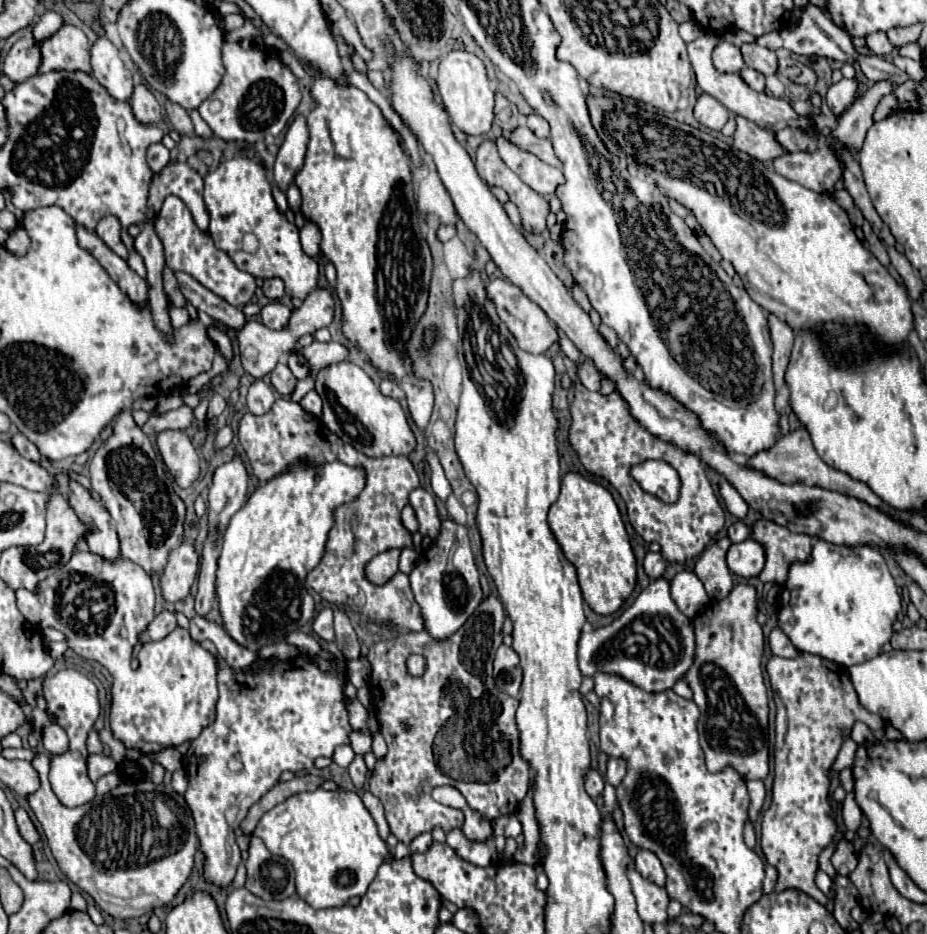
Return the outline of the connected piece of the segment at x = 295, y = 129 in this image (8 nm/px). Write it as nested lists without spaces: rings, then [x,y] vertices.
[[[296,116],[278,150],[278,158],[274,166],[274,180],[282,192],[286,192],[286,188],[294,182],[294,176],[302,168],[306,146],[308,146],[306,118]]]

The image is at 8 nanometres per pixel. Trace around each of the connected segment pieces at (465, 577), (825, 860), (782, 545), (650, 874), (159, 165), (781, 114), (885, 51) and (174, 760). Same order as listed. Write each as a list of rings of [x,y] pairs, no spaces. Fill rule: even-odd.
[[[450,518],[442,520],[438,538],[422,554],[422,558],[410,572],[410,586],[420,606],[424,628],[434,640],[446,640],[470,618],[470,614],[482,602],[482,588],[480,588],[480,574],[476,570],[474,556],[470,550],[466,526]],[[454,536],[458,538],[458,544],[454,544]]]
[[[838,832],[838,834],[836,834],[836,838],[834,838],[834,842],[830,844],[830,848],[826,848],[824,852],[821,852],[818,858],[819,868],[822,871],[826,872],[828,876],[830,876],[830,878],[832,879],[835,878],[835,876],[837,875],[837,872],[832,866],[832,863],[830,861],[830,856],[832,856],[832,852],[834,852],[834,846],[836,846],[836,842],[838,842],[838,840],[842,838],[842,836],[844,836],[844,834],[842,834],[842,832]]]
[[[756,520],[752,524],[750,536],[760,542],[766,552],[766,564],[758,576],[762,582],[784,584],[790,562],[806,562],[810,558],[810,536],[794,534],[788,528],[782,528],[780,524],[774,524],[772,520]]]
[[[640,850],[640,852],[636,854],[634,862],[636,862],[636,870],[638,870],[646,880],[650,880],[650,882],[654,882],[654,884],[658,884],[658,886],[664,886],[664,882],[666,882],[666,872],[664,872],[664,868],[662,868],[662,864],[660,864],[660,860],[658,860],[658,856],[656,856],[654,852],[650,852],[650,850]]]
[[[152,144],[148,148],[148,166],[154,174],[158,174],[168,162],[170,162],[170,152],[168,148],[164,148],[164,144]]]
[[[700,36],[700,38],[696,38],[694,42],[688,44],[688,56],[690,56],[692,68],[694,68],[694,72],[696,72],[698,86],[700,86],[706,94],[714,96],[714,98],[716,98],[718,102],[722,102],[730,112],[740,114],[740,116],[748,118],[750,122],[754,122],[756,126],[760,126],[760,128],[764,128],[764,130],[770,130],[770,132],[778,132],[778,130],[782,130],[782,128],[786,128],[786,126],[792,126],[792,128],[800,128],[800,130],[810,130],[810,132],[814,132],[814,134],[824,134],[824,136],[832,134],[832,128],[822,128],[822,130],[818,130],[818,126],[814,124],[814,120],[812,120],[810,116],[798,114],[798,112],[790,106],[788,100],[784,100],[784,98],[772,98],[772,96],[768,96],[768,94],[764,94],[764,92],[752,90],[752,88],[740,78],[740,74],[720,74],[720,72],[714,68],[714,64],[712,64],[712,48],[714,48],[718,42],[720,42],[718,36]]]
[[[874,32],[866,38],[866,46],[876,54],[876,56],[888,56],[894,52],[894,46],[888,42],[884,32]]]
[[[164,748],[164,750],[158,752],[158,754],[148,754],[148,758],[150,758],[152,762],[162,764],[168,772],[174,772],[174,770],[182,768],[182,754],[180,754],[176,748]]]

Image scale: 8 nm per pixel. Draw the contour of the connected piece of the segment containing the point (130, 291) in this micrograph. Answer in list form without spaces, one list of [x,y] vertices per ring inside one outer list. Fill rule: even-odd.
[[[78,226],[76,232],[78,232],[78,244],[82,244],[82,248],[86,248],[102,264],[102,268],[106,268],[106,272],[118,284],[118,288],[122,288],[122,292],[126,292],[126,296],[130,296],[130,300],[134,300],[138,308],[146,306],[148,302],[146,280],[142,280],[134,270],[130,270],[126,260],[116,256],[94,232],[88,232],[82,226]]]

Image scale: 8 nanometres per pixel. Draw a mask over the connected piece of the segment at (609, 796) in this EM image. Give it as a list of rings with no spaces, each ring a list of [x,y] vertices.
[[[603,775],[604,780],[604,790],[603,796],[603,806],[600,809],[602,818],[606,819],[611,817],[615,804],[617,803],[616,788],[608,783],[605,775]]]

